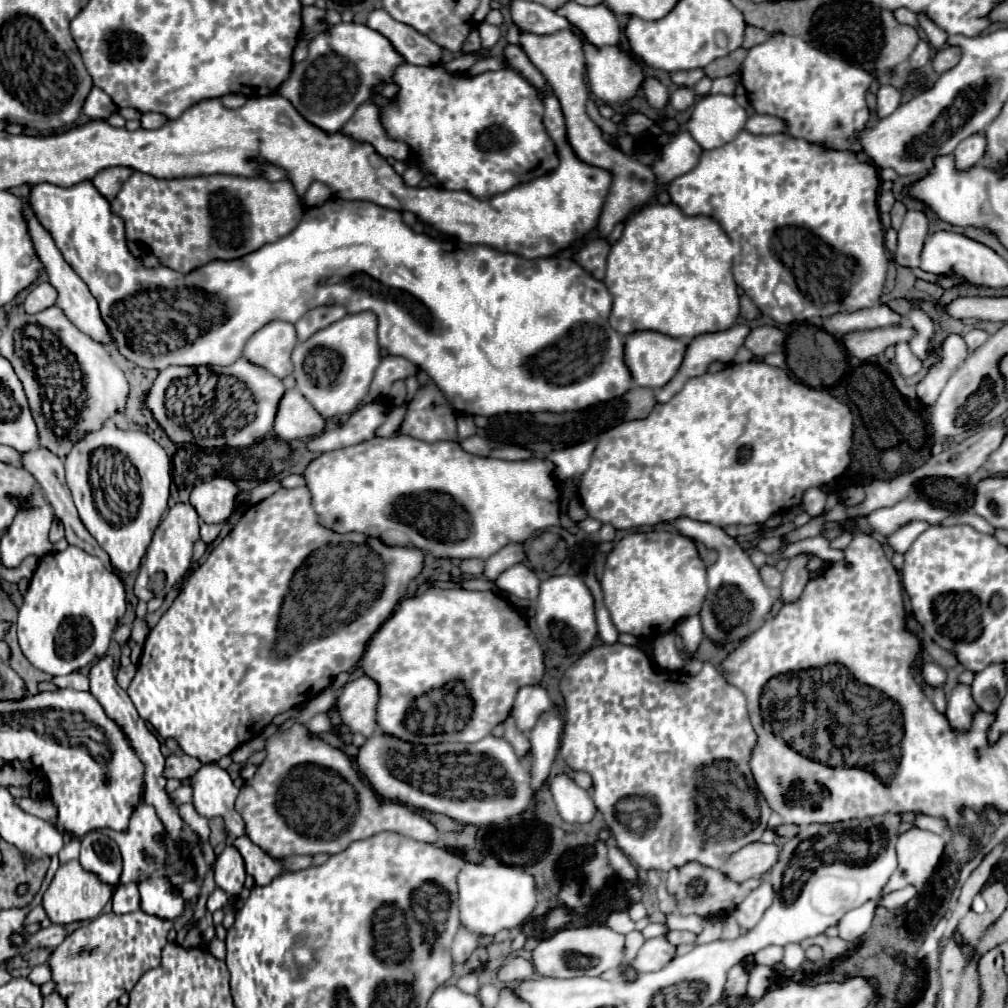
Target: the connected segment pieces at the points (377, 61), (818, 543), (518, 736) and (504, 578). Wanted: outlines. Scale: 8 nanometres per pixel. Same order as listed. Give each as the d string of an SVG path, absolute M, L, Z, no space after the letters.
M338 23L332 25L326 33L318 33L318 37L310 41L308 57L292 67L290 77L278 87L278 95L286 97L298 109L298 113L302 113L302 117L306 117L306 121L310 121L314 127L322 129L324 133L338 133L342 125L354 115L354 109L358 109L358 105L362 105L370 97L370 91L376 85L390 81L392 71L400 63L404 63L404 59L378 31L360 23Z
M822 535L796 541L796 543L786 545L786 547L782 549L782 557L786 557L786 559L796 557L798 553L816 555L816 557L820 557L824 563L836 563L836 561L842 561L842 559L844 559L844 553L838 551L838 549L832 549L832 547L830 547L830 541L824 539Z
M510 713L510 715L508 715L508 719L504 721L504 729L506 729L504 739L514 747L514 751L516 751L516 755L518 755L518 759L520 759L520 761L524 761L526 753L530 751L530 743L528 743L526 733L522 733L522 731L516 727L512 713Z
M526 563L512 565L494 583L498 589L506 591L508 595L514 595L520 599L530 599L530 601L536 601L538 589L540 589L540 579Z

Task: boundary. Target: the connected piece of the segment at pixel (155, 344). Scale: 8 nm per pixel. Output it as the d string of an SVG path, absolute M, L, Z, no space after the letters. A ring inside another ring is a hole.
M82 181L72 187L58 187L50 183L40 183L30 193L30 205L38 217L38 221L50 231L54 237L60 253L64 255L66 263L80 275L80 279L88 285L90 293L98 301L102 321L110 329L110 337L128 361L132 361L140 369L166 369L168 365L232 365L238 357L242 357L244 343L266 323L280 319L296 323L306 311L318 307L318 305L330 305L330 303L342 303L350 313L362 313L372 311L378 317L378 343L388 349L388 353L404 357L412 363L416 363L422 371L430 375L434 385L446 395L450 405L458 413L466 415L482 415L482 417L494 417L502 413L568 413L578 409L588 409L612 399L622 397L632 389L632 377L630 369L626 369L624 357L624 345L622 335L616 333L608 325L608 315L612 307L612 295L608 293L606 285L598 279L594 279L586 269L582 269L574 259L570 257L546 257L546 259L524 259L514 253L498 253L496 249L490 249L488 245L466 245L458 239L450 241L450 247L446 249L442 243L434 241L428 235L414 233L404 221L400 211L386 209L380 205L374 205L370 201L346 201L340 197L328 199L320 207L306 209L300 225L286 237L282 237L276 243L264 245L262 249L248 253L246 257L234 259L234 261L210 261L192 273L178 273L166 265L146 267L142 259L134 257L126 247L126 233L124 233L124 221L112 213L110 203L94 189L90 181ZM354 275L358 275L358 283L346 283Z

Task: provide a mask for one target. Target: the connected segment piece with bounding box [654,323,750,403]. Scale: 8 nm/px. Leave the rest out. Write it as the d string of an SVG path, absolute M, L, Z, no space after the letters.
M738 323L726 331L706 333L706 335L694 337L688 343L684 361L682 361L678 373L674 375L674 379L670 383L666 383L664 387L654 391L656 401L658 403L670 401L670 397L674 397L674 393L678 393L690 377L704 375L710 363L714 363L714 361L732 363L736 357L736 351L744 345L748 333L750 333L750 327Z

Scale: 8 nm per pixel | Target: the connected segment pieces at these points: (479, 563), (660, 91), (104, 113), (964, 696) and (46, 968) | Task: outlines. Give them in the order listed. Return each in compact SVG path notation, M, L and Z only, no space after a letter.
M464 559L460 563L460 569L466 577L482 577L484 573L484 559Z
M646 77L644 83L642 83L642 89L644 89L644 95L646 95L648 103L654 109L662 109L668 103L668 99L670 99L666 85L662 85L656 77Z
M92 87L90 95L88 95L86 101L84 101L82 113L88 115L90 119L108 119L114 111L116 111L114 101L112 101L102 89Z
M956 685L948 699L948 709L946 709L946 719L950 721L950 727L954 731L966 733L972 729L972 717L978 713L978 705L974 705L974 697L970 697L970 685Z
M38 965L32 969L32 973L28 975L28 979L36 985L42 985L42 983L48 983L52 979L52 969L50 965Z

